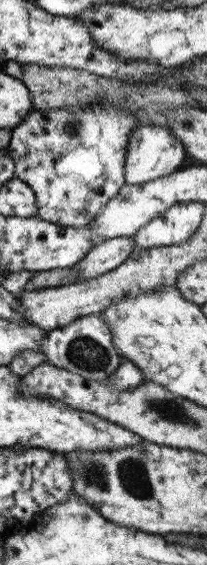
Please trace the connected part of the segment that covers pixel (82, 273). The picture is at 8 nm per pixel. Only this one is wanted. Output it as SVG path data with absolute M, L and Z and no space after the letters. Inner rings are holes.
M118 237L104 239L96 243L87 255L84 255L75 265L77 276L81 280L97 278L101 274L116 268L128 258L132 250L131 237Z

